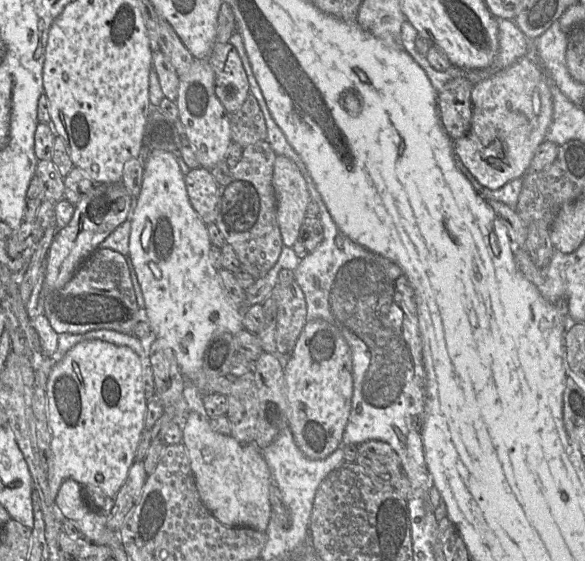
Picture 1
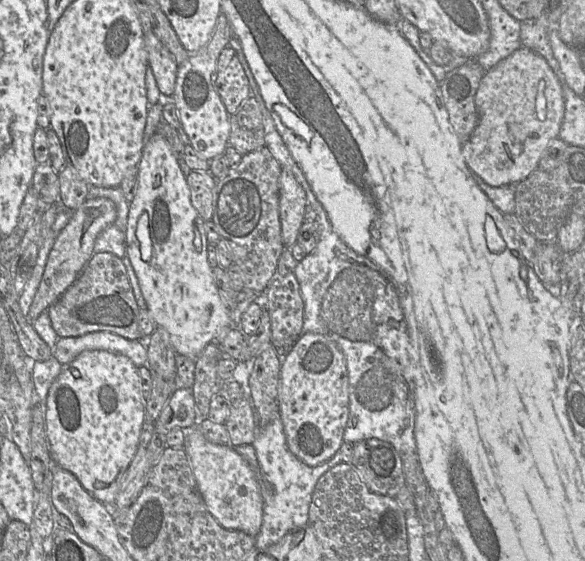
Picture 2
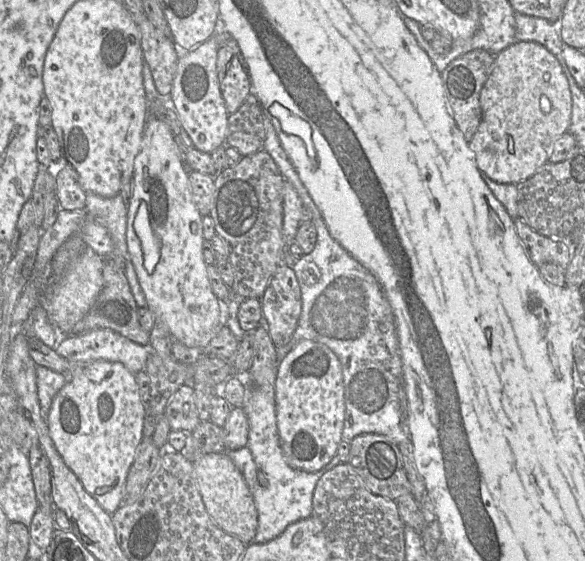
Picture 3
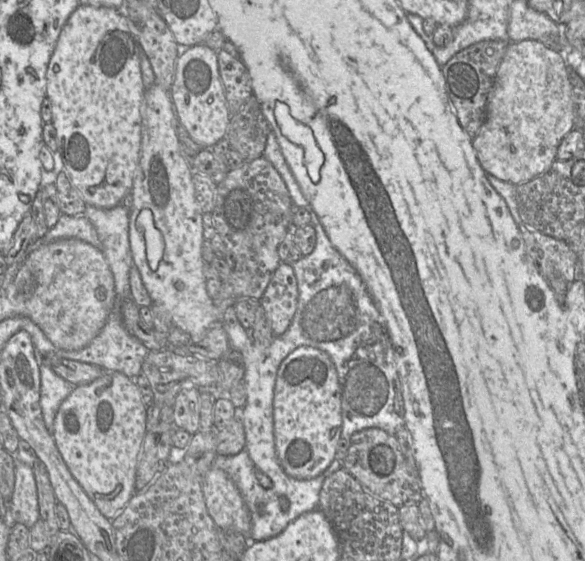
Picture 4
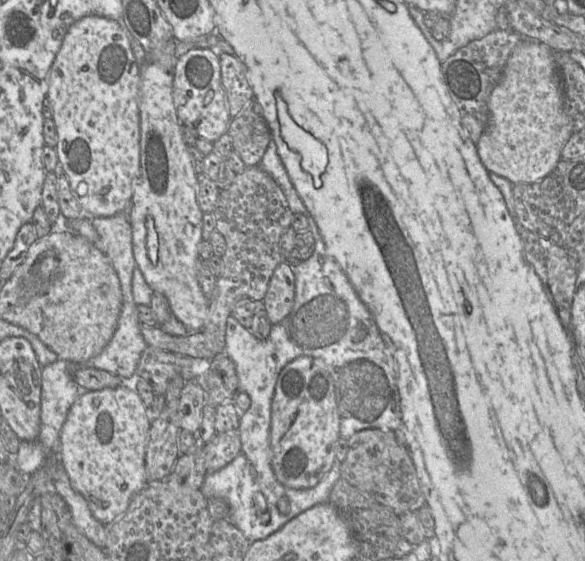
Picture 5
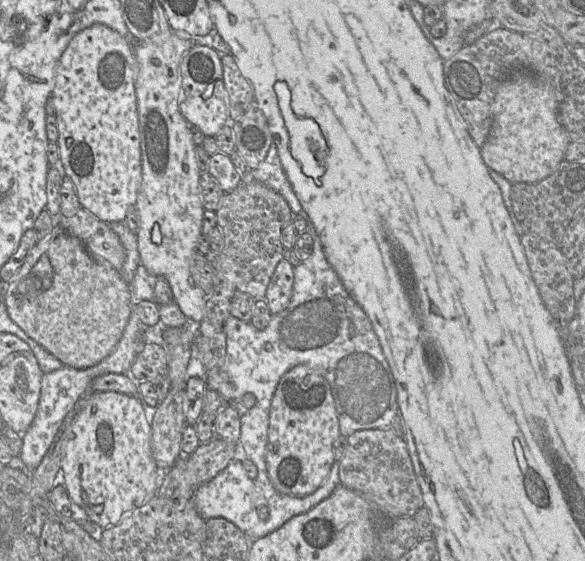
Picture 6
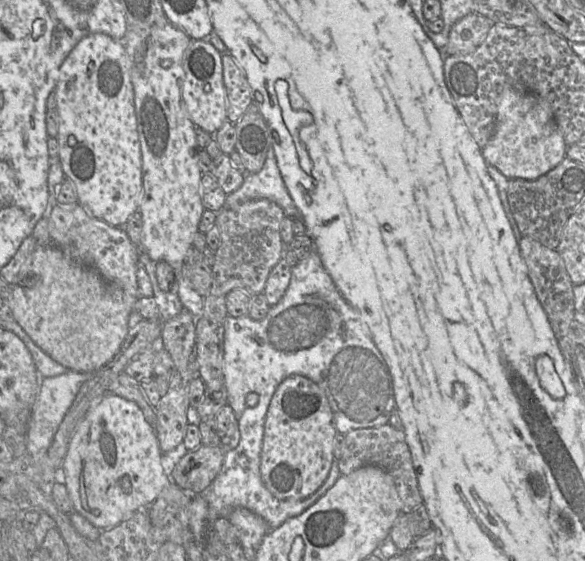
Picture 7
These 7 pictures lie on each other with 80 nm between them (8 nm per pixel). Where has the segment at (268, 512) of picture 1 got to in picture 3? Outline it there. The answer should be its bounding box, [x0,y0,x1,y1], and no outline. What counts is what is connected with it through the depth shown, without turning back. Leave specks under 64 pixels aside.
[193,452,258,543]

